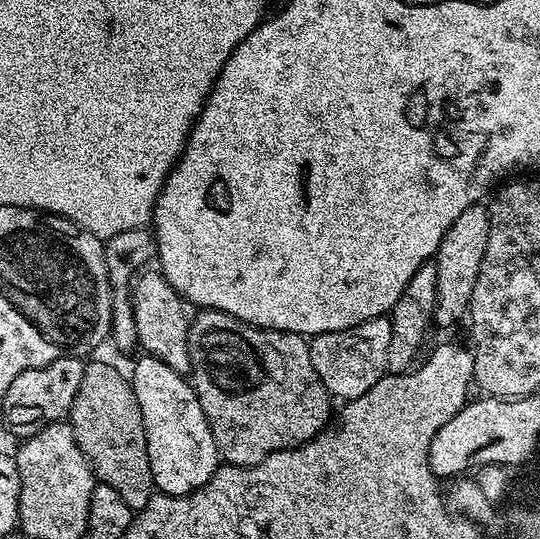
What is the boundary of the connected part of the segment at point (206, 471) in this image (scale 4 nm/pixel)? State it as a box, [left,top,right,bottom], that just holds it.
[132,355,220,496]

